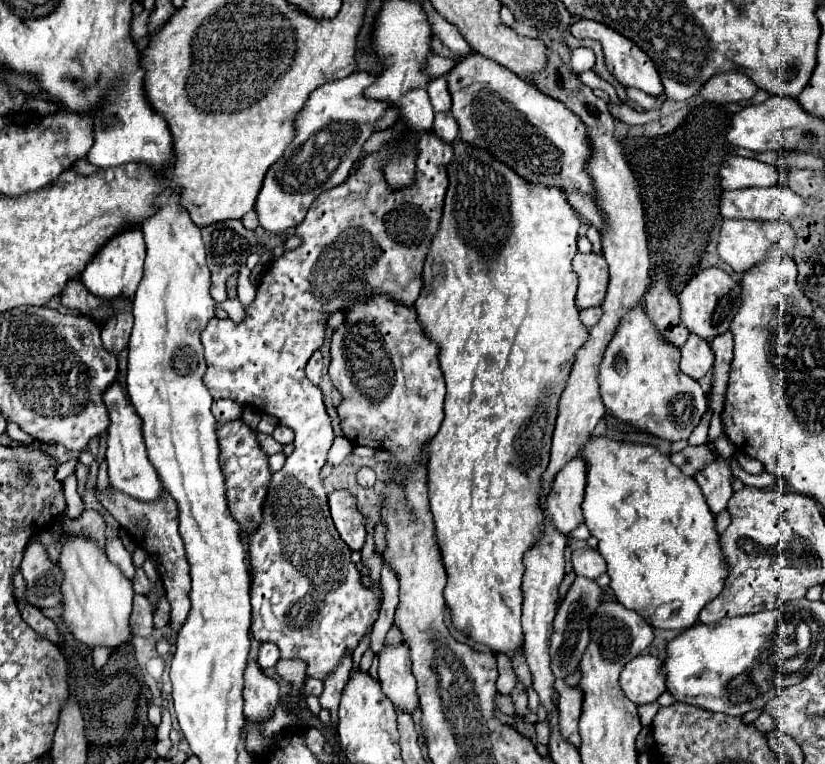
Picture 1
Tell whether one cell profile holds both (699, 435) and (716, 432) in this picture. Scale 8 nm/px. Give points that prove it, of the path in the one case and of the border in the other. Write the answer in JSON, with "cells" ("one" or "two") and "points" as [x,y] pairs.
{"cells":"two","points":[[708,443],[707,434],[710,426],[710,421],[711,418],[714,416],[714,413]]}

